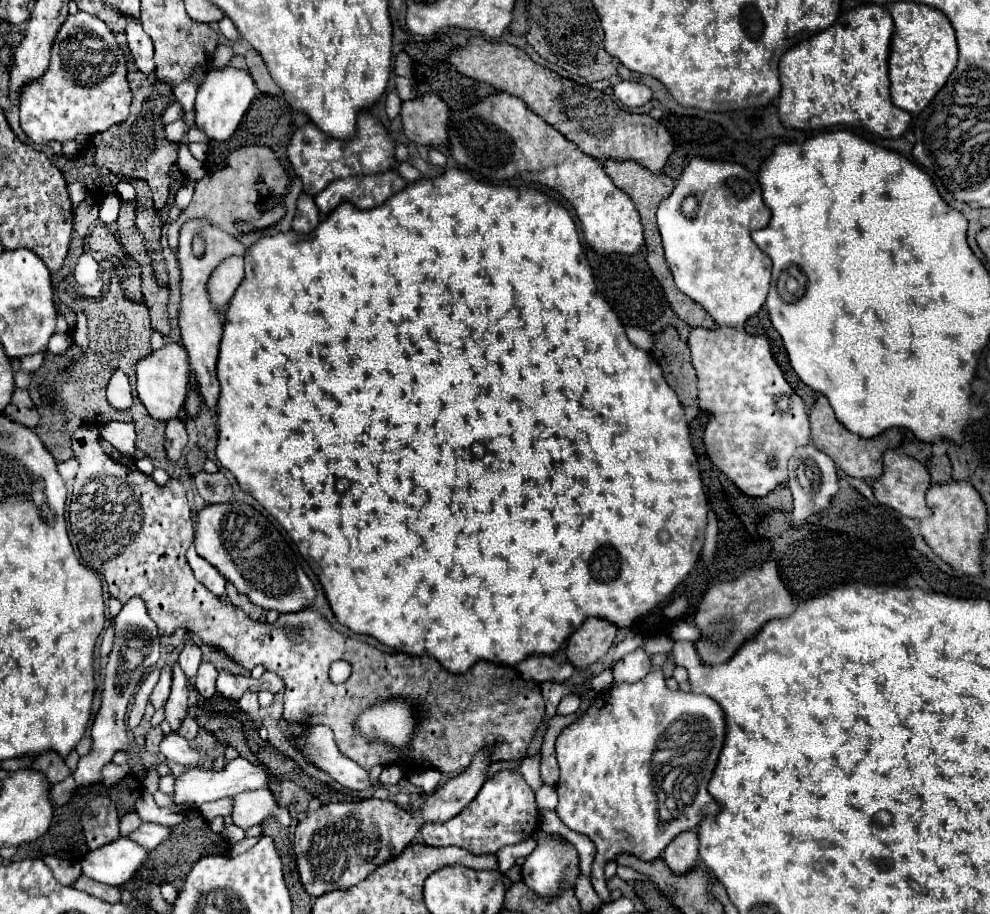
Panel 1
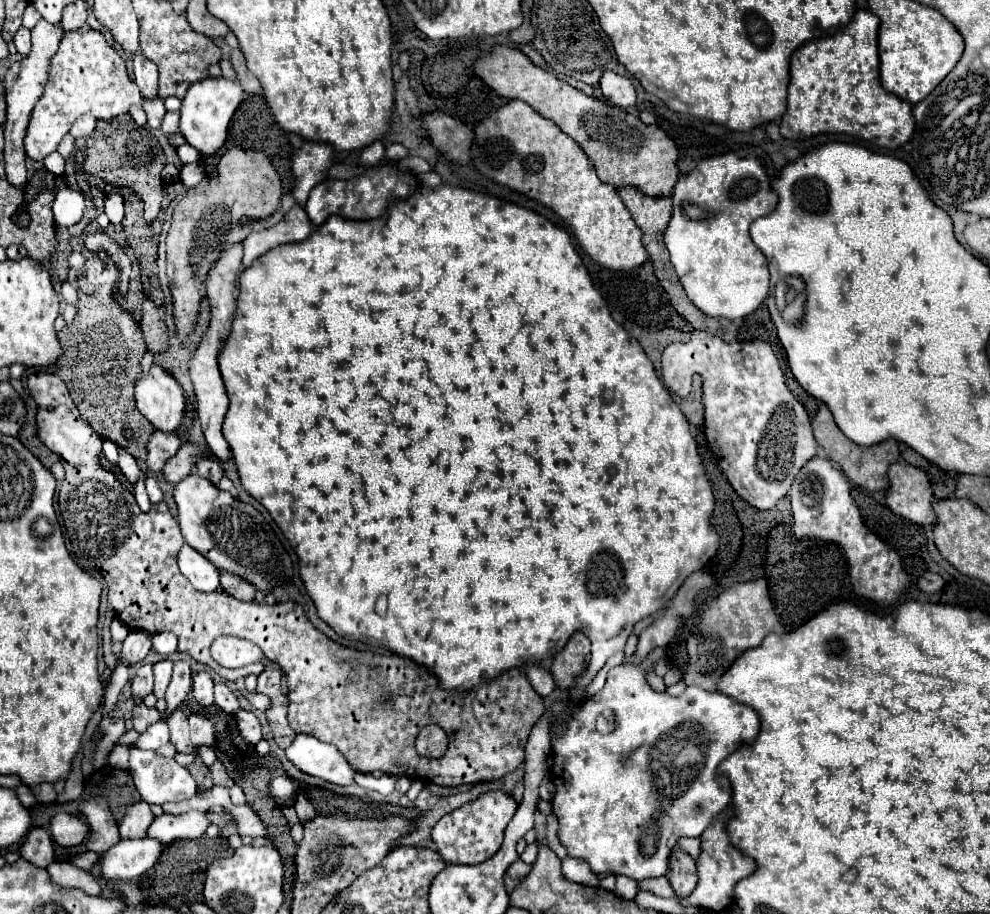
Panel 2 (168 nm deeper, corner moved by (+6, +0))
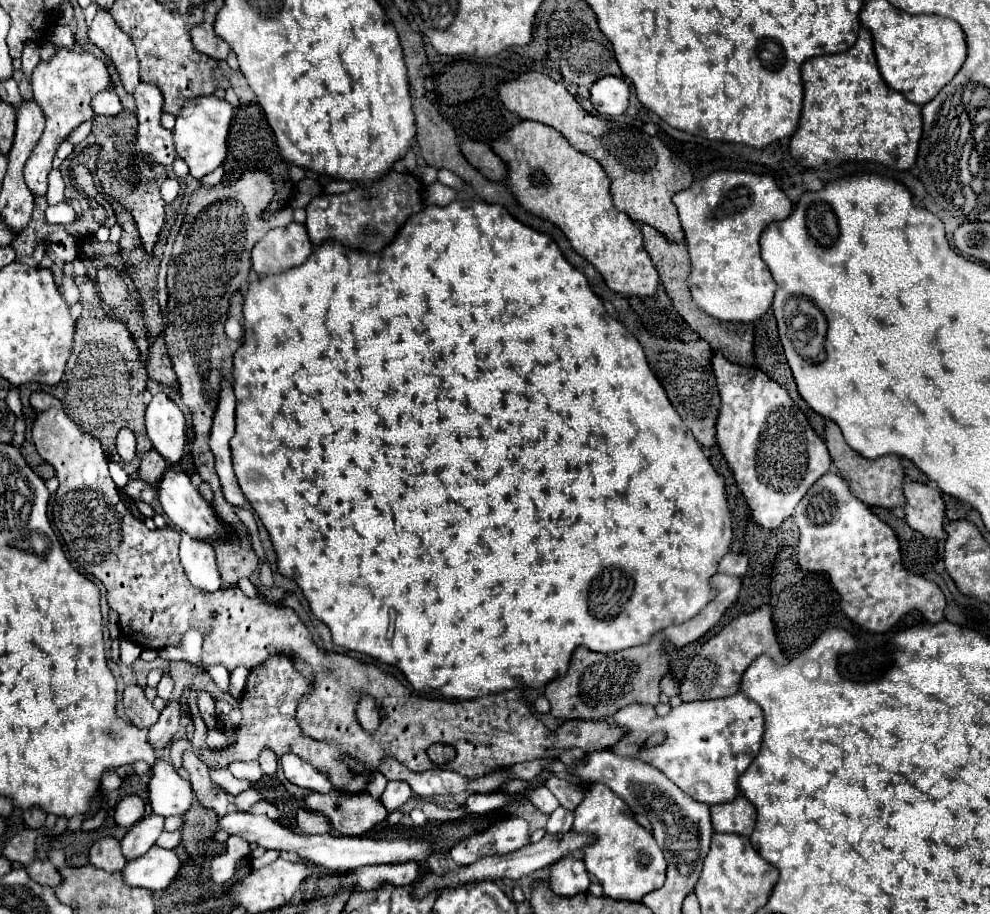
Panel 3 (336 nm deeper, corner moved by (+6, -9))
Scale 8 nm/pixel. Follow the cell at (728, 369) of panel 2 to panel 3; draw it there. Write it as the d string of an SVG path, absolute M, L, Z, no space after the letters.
M712 353L712 371L720 393L720 411L716 419L716 443L734 473L736 485L742 491L752 517L764 529L778 529L780 523L794 513L804 493L816 479L820 479L830 469L830 455L824 441L814 433L806 415L794 405L790 395L772 381L764 371L756 367L744 367L730 363L722 353Z

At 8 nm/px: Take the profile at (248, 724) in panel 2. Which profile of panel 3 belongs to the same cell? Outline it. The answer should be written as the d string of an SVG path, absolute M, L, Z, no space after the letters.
M262 749L258 761L260 761L260 765L262 765L262 773L264 773L264 775L276 775L278 757L274 755L274 751L270 751L270 749Z

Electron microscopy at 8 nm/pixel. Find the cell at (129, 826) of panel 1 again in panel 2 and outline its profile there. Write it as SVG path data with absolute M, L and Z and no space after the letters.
M138 802L126 808L126 816L120 822L120 838L142 838L146 836L146 830L150 822L154 820L154 814L150 810L150 804Z

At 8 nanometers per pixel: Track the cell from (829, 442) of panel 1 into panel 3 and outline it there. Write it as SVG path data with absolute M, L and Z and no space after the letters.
M826 419L826 447L830 451L830 457L834 461L834 465L838 467L840 475L846 479L846 483L850 485L850 491L856 495L856 499L860 499L862 503L870 505L870 507L902 507L904 505L904 493L902 493L902 481L904 481L904 469L900 463L900 457L896 455L888 455L888 457L878 457L878 459L866 459L860 453L856 453L854 449L848 447L848 443L842 437L840 427Z

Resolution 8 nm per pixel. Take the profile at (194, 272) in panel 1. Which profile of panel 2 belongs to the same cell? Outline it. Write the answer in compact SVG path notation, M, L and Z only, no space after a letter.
M240 244L228 246L222 252L220 260L210 268L210 274L208 274L208 280L206 280L206 294L208 294L208 300L212 304L212 320L210 320L210 328L204 334L198 350L194 352L194 356L188 362L190 376L192 376L192 382L194 382L194 388L196 388L198 416L200 416L200 424L202 424L206 444L208 444L210 452L218 460L224 460L224 462L230 460L232 454L230 454L230 446L228 446L226 438L222 436L222 422L224 422L224 416L228 412L228 394L226 394L226 388L224 388L224 382L222 382L222 376L220 376L220 370L218 370L218 356L224 348L224 342L230 334L230 326L232 326L232 320L234 320L234 314L236 314L238 276L242 272L240 268L242 268L242 246Z

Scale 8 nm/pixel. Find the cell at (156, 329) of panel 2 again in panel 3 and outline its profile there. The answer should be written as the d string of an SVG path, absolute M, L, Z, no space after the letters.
M164 333L152 339L150 353L148 353L148 361L146 361L146 371L148 371L148 377L150 377L150 379L160 381L162 385L168 385L168 387L178 389L176 373L174 373L174 369L172 369L172 361L170 361L168 351L166 351Z

